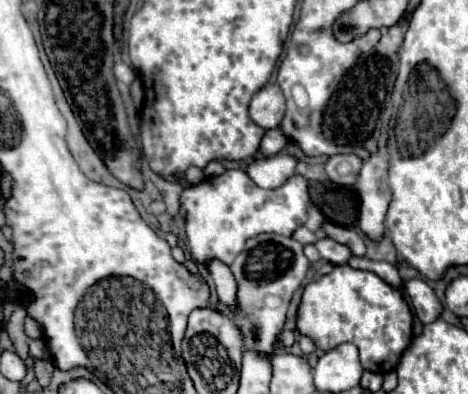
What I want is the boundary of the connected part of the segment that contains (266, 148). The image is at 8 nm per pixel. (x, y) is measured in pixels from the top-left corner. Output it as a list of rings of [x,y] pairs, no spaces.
[[[281,127],[269,129],[269,131],[265,131],[265,135],[263,135],[263,139],[261,139],[259,151],[261,151],[265,157],[271,157],[271,155],[277,155],[277,153],[285,147],[285,143],[287,143],[287,137],[283,135]]]

